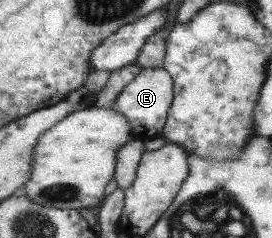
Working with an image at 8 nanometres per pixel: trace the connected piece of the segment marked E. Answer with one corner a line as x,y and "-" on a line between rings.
141,68
131,83
128,83
115,101
113,109
127,117
127,123
131,125
133,138
144,142
155,136
159,136
164,128
169,109
174,99
173,79
166,69

